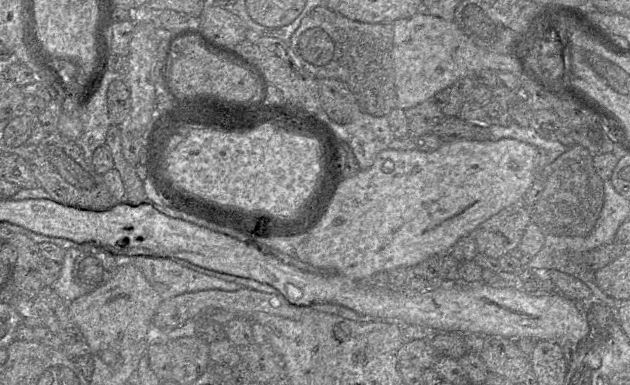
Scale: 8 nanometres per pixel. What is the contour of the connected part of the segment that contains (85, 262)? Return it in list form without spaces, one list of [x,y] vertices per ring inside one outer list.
[[[81,246],[83,251],[75,262],[73,279],[80,287],[91,292],[114,277],[122,262],[118,256],[98,246]]]

